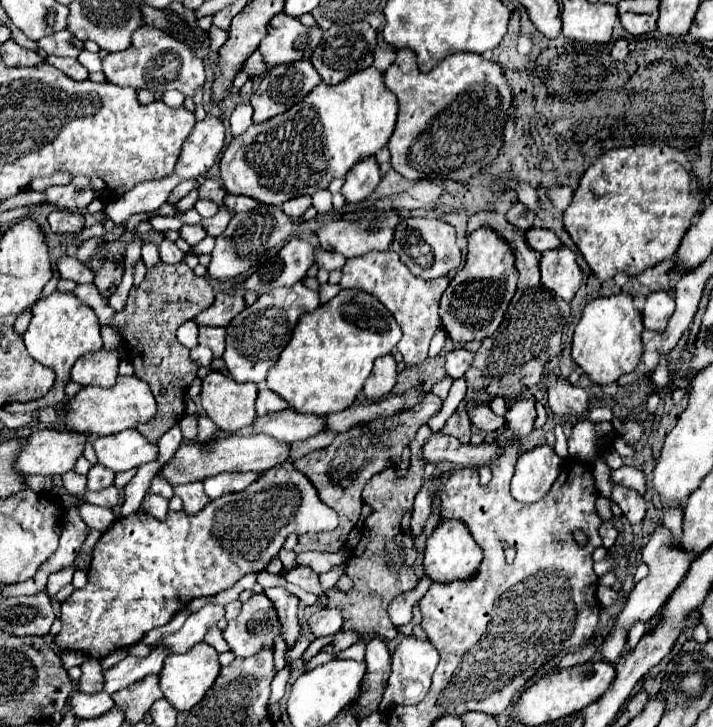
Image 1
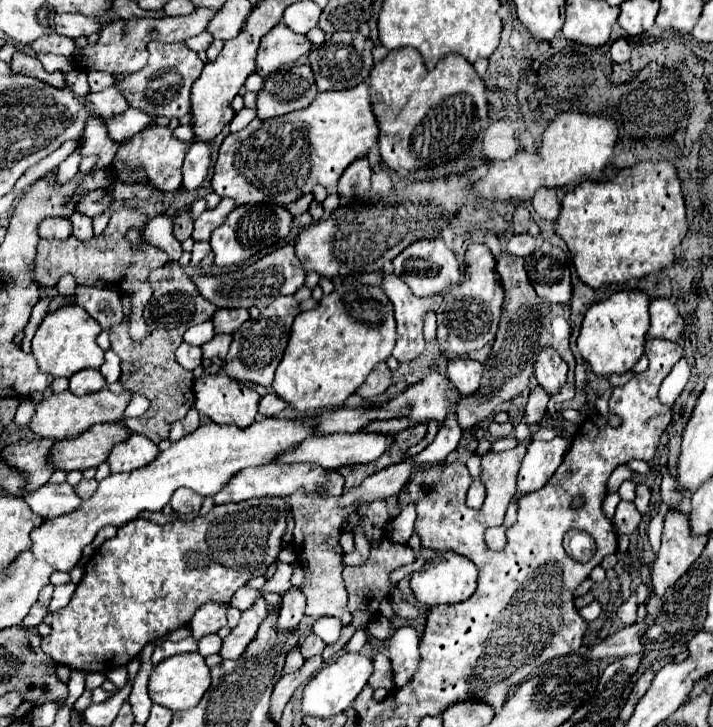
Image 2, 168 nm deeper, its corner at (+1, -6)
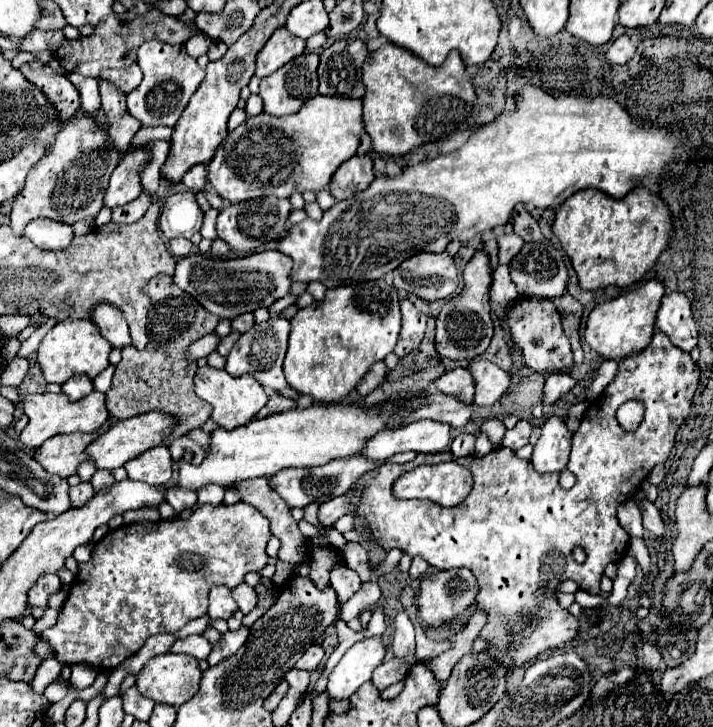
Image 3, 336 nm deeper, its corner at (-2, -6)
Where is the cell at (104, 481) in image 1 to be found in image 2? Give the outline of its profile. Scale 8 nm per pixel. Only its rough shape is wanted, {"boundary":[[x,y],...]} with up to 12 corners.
{"boundary":[[81,480],[75,486],[79,498],[89,498],[97,490],[97,480]]}

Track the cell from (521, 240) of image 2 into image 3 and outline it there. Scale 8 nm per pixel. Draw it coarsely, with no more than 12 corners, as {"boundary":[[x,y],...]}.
{"boundary":[[516,232],[498,236],[500,264],[510,264],[524,246]]}

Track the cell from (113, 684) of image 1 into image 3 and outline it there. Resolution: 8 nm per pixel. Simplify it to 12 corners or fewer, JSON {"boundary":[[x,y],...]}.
{"boundary":[[204,636],[176,640],[170,652],[208,658],[212,646]]}

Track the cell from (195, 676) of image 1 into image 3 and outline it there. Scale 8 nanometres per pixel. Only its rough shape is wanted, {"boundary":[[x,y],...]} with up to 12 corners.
{"boundary":[[188,654],[144,664],[136,686],[178,708],[200,690],[202,670]]}

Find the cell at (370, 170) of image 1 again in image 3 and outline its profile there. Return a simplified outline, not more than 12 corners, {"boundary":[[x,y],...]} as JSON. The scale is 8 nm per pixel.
{"boundary":[[352,156],[330,182],[336,200],[352,198],[374,180],[372,158]]}

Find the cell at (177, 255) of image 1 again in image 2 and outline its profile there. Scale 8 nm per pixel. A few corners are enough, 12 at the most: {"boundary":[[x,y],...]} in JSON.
{"boundary":[[155,216],[145,228],[149,244],[177,262],[183,254],[173,236],[173,216]]}

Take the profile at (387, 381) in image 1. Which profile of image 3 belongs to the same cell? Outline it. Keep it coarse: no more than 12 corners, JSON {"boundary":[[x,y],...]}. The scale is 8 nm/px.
{"boundary":[[372,364],[364,380],[356,386],[362,396],[382,386],[386,364]]}

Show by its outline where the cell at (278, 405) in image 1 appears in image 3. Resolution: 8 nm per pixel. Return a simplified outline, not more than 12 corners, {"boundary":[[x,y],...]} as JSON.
{"boundary":[[272,394],[268,404],[256,414],[266,418],[270,414],[294,408],[296,400]]}

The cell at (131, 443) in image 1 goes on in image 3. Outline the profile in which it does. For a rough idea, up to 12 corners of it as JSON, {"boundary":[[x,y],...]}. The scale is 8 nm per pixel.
{"boundary":[[156,446],[124,464],[130,480],[166,484],[168,448]]}

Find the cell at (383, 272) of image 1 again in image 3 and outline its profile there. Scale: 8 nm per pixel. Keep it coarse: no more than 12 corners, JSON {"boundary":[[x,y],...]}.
{"boundary":[[406,298],[394,354],[402,358],[422,342],[426,316]]}

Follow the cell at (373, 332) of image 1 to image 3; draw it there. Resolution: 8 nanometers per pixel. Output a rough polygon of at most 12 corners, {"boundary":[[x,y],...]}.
{"boundary":[[384,278],[326,290],[290,324],[284,376],[336,404],[394,350]]}

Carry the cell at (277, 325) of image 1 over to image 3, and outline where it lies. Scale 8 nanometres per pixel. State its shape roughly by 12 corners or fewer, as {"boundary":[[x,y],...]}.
{"boundary":[[270,314],[240,336],[226,358],[232,376],[286,386],[290,320]]}

